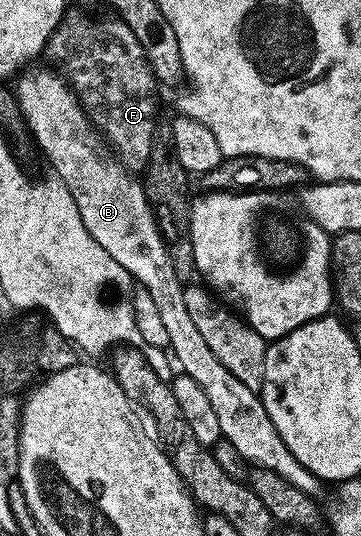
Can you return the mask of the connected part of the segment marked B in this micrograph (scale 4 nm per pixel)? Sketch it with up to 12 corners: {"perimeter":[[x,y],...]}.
{"perimeter":[[57,71],[16,97],[88,234],[156,302],[222,439],[321,497],[261,395],[204,342],[143,181],[94,149]]}

